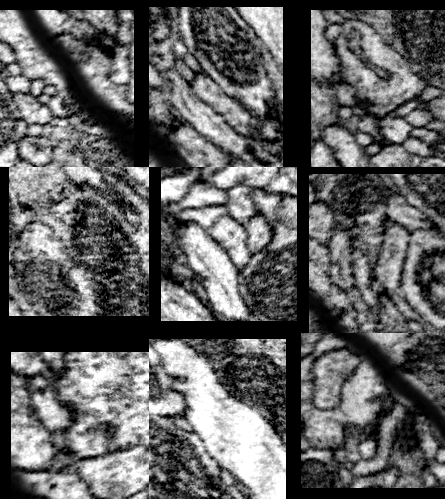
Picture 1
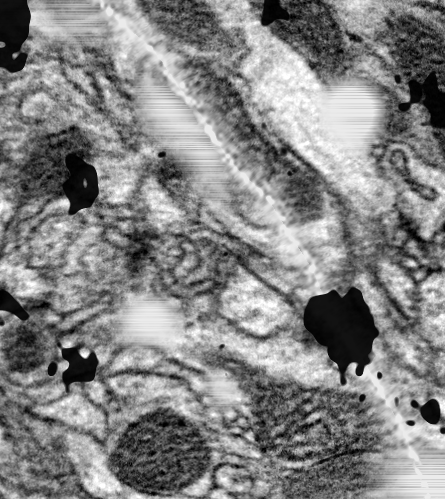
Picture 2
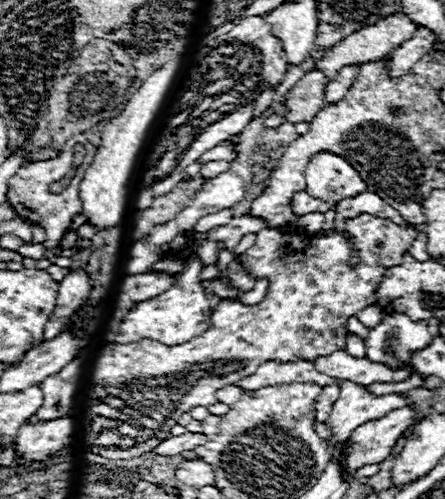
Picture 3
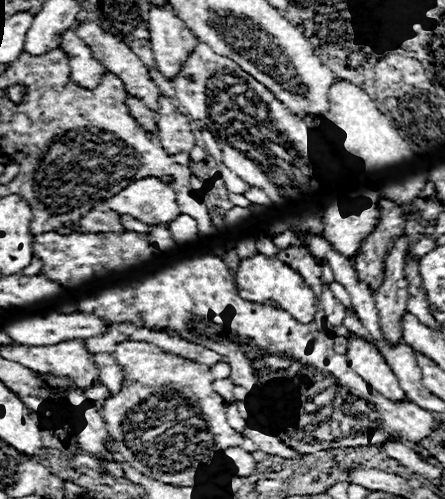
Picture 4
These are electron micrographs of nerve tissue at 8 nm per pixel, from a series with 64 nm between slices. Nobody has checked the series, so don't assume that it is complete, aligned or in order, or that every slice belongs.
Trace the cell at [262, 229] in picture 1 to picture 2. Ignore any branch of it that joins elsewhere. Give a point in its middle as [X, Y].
[113, 417]

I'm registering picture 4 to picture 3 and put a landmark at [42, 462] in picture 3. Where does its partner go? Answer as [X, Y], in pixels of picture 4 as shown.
[426, 448]

